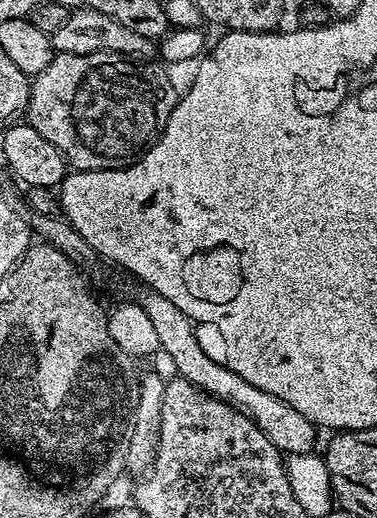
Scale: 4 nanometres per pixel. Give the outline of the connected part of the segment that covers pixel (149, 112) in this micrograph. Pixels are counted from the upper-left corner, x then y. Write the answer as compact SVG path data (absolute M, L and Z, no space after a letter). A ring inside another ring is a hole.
M99 51L98 53L86 53L85 55L53 54L50 65L46 65L46 69L42 69L42 73L38 73L31 80L26 122L34 129L38 129L38 133L42 133L42 137L46 141L50 141L50 145L57 147L63 153L65 160L75 170L113 171L119 167L128 167L131 163L135 163L155 143L156 138L162 133L170 113L176 108L176 100L178 98L177 92L172 92L172 83L168 80L167 73L163 71L165 68L163 66L160 66L161 68L155 67L154 64L148 62L152 61L137 61L135 58L119 55L113 51Z

